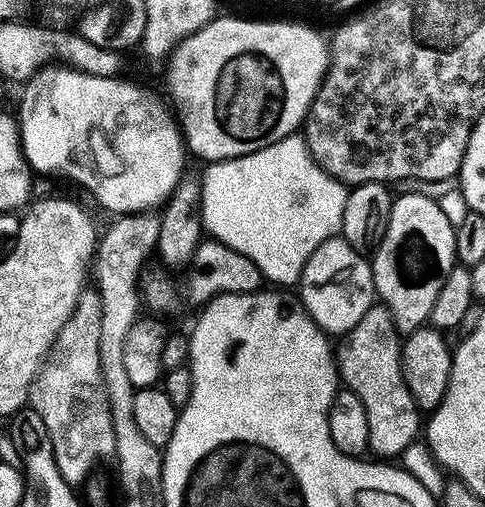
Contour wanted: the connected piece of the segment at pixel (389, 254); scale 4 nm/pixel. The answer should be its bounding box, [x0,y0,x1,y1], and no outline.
[371,193,458,335]

